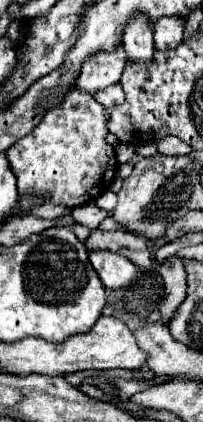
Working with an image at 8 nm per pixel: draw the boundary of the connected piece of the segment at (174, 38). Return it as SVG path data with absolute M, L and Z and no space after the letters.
M160 17L154 25L154 45L158 51L176 49L184 39L184 17Z

